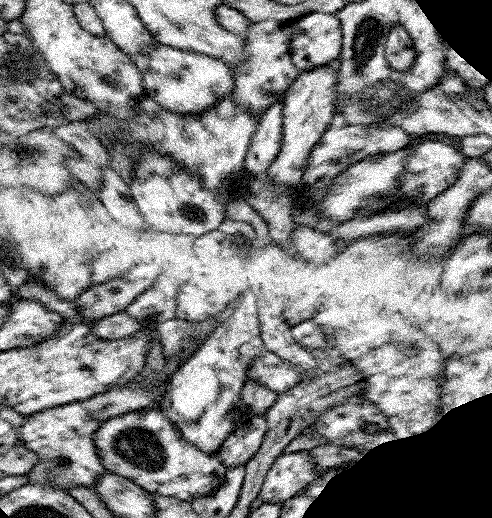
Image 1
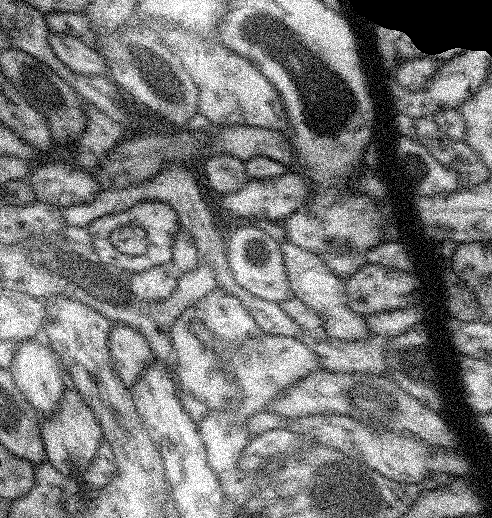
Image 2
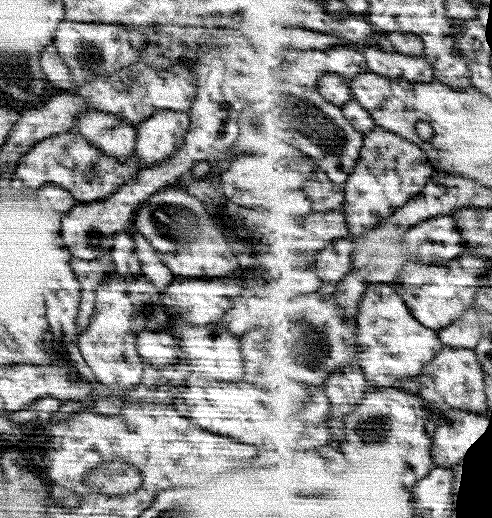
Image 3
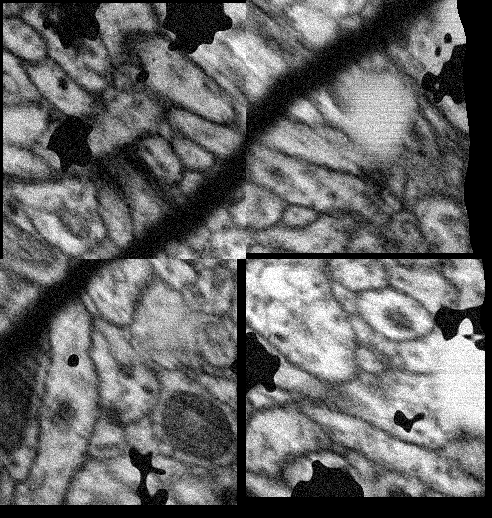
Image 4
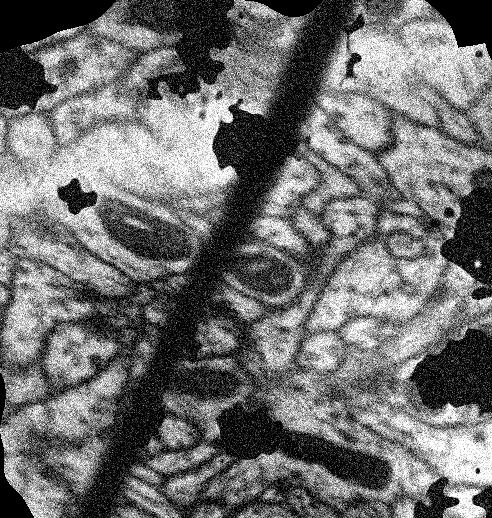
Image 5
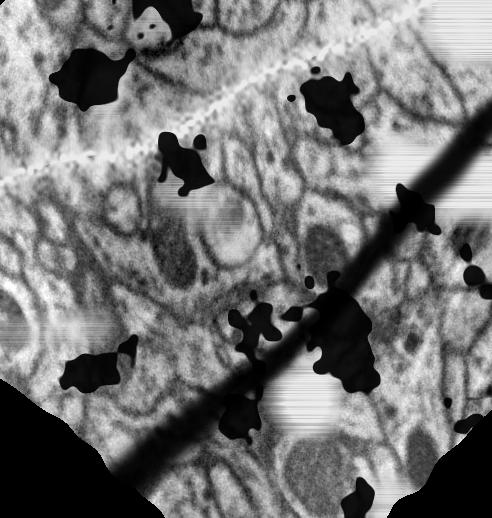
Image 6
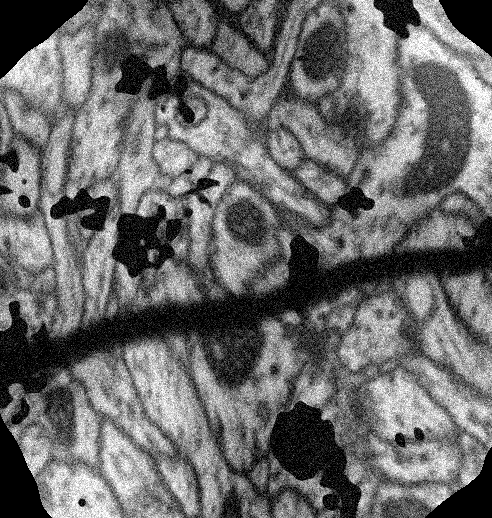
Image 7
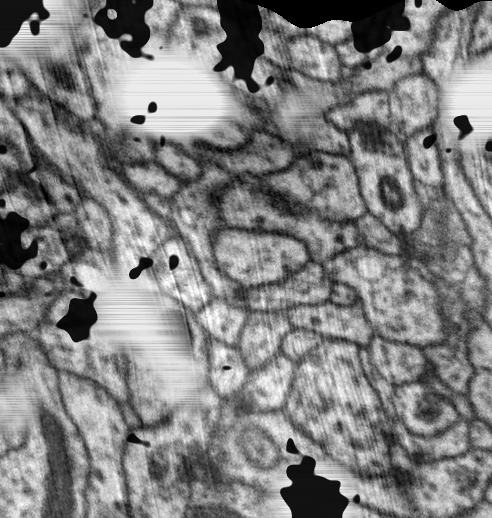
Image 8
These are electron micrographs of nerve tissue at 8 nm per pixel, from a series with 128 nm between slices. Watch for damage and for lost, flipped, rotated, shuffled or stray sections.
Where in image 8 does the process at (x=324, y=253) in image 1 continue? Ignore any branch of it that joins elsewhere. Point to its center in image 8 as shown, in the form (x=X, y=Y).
(x=93, y=225)

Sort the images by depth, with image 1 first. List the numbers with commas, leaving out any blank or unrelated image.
1, 8, 4, 2, 7, 5, 3, 6

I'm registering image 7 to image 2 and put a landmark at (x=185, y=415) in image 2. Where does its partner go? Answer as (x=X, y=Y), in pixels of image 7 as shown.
(x=112, y=292)

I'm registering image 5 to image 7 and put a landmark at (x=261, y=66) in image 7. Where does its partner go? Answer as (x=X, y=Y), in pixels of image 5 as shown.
(x=451, y=324)

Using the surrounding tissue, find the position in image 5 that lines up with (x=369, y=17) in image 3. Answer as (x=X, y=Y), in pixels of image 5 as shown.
(x=171, y=516)

